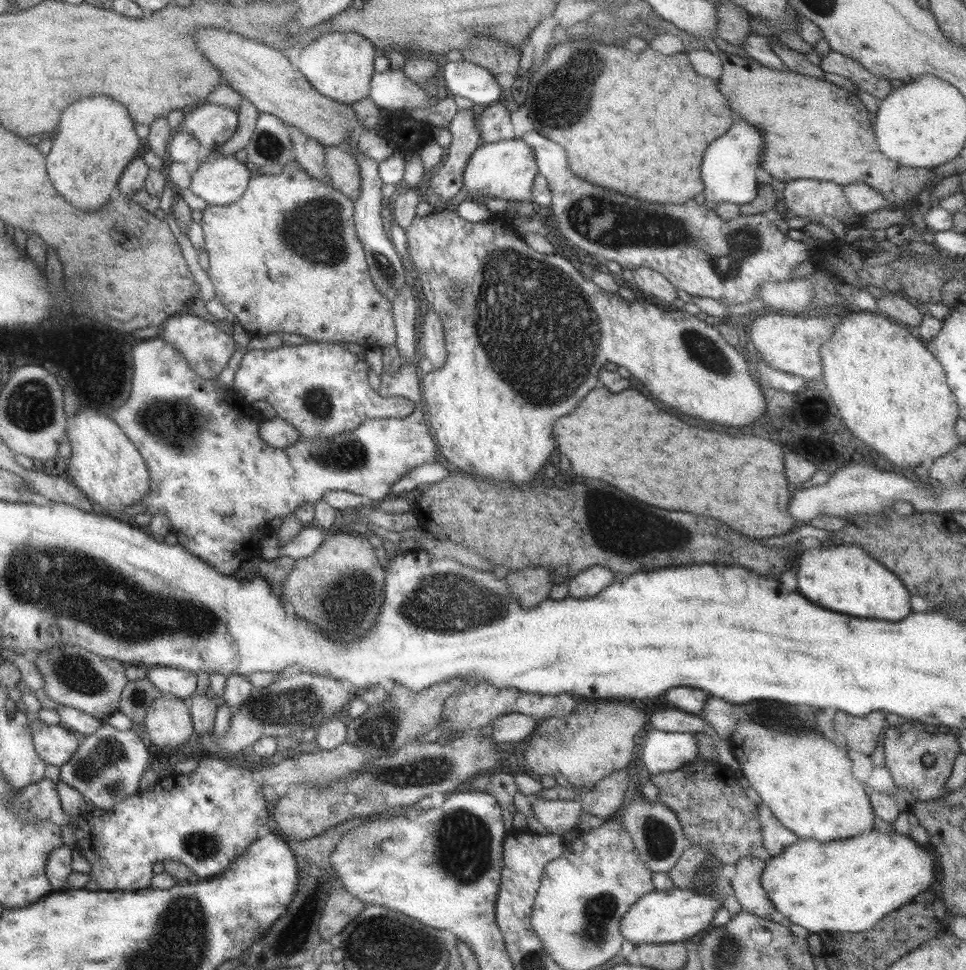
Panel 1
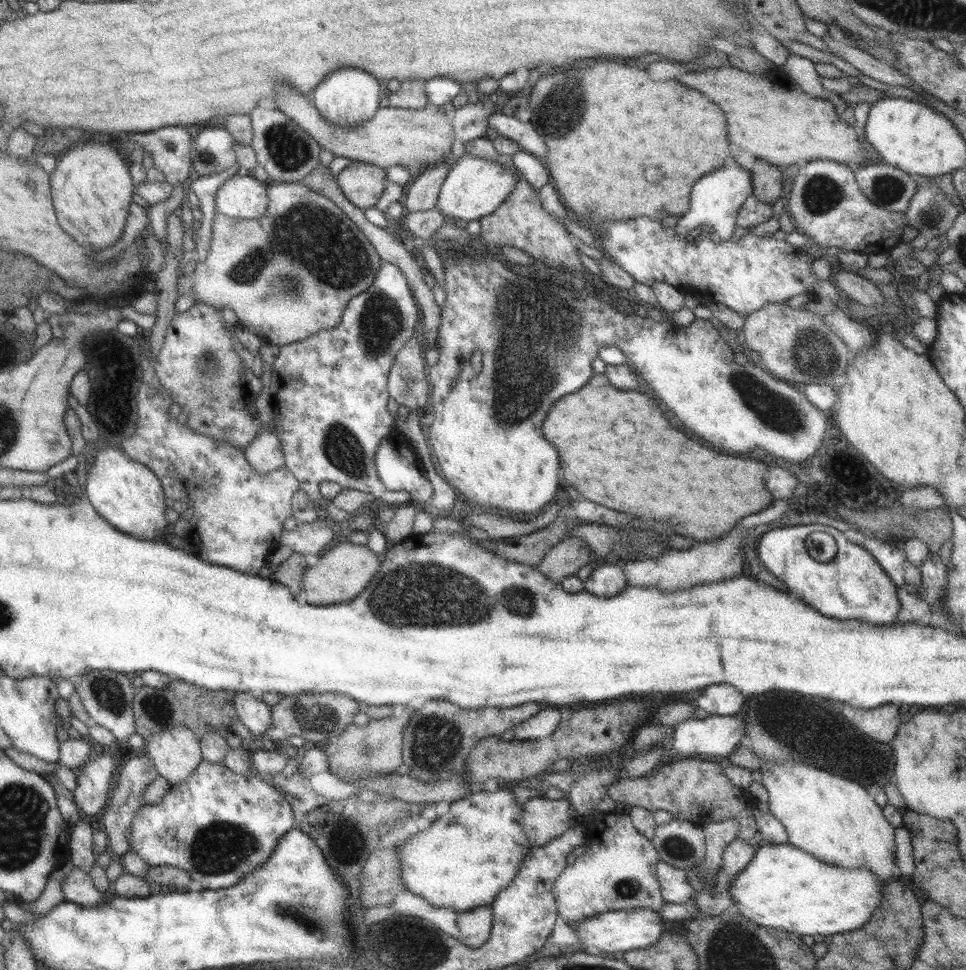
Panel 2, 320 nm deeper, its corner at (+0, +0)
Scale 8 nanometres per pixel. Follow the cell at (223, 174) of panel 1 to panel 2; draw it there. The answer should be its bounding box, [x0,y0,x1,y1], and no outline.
[217,174,268,220]

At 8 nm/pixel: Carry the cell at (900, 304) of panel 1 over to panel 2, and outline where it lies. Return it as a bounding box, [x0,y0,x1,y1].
[831,270,884,306]

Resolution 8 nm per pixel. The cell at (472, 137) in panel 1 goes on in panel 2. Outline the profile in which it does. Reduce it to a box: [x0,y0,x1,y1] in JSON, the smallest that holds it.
[401,161,450,212]

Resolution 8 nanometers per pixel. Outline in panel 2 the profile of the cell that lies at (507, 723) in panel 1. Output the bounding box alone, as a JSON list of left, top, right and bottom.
[511,708,560,740]

